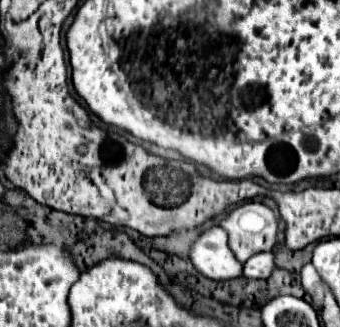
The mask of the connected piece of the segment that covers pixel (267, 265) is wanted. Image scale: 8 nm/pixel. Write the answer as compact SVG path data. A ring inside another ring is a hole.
M261 252L261 254L251 256L245 262L243 276L245 278L269 278L273 270L275 270L275 256L273 256L273 252Z

